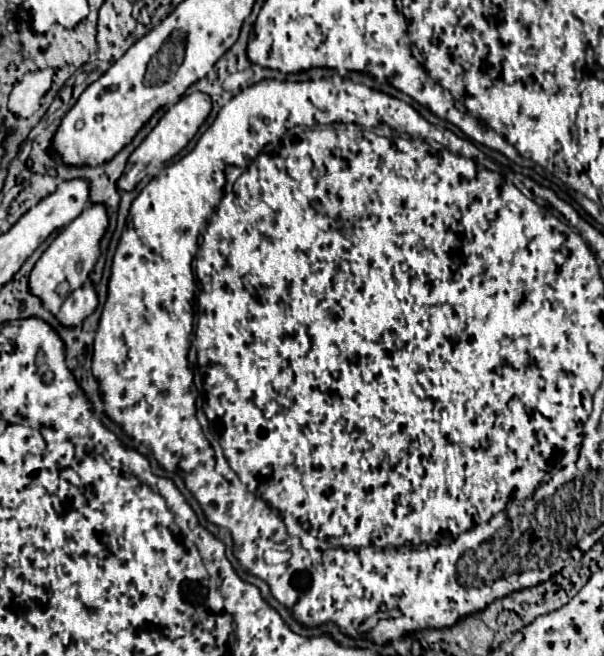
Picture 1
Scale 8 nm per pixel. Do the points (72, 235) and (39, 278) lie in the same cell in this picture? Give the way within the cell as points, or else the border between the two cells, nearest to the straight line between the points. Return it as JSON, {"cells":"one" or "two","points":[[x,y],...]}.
{"cells":"one","points":[[62,255]]}

